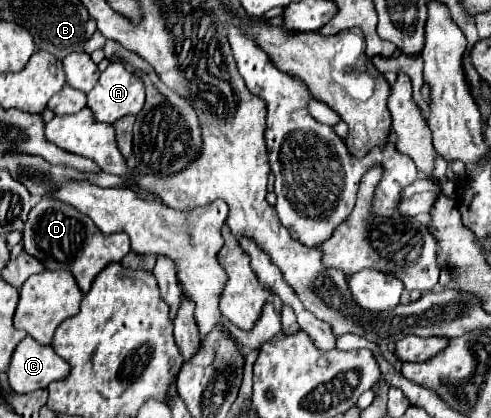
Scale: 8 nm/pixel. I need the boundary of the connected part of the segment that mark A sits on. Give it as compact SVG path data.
M111 62L99 76L97 86L87 94L87 108L93 112L93 118L103 124L113 124L127 114L139 114L143 104L143 82L129 74L121 62Z

